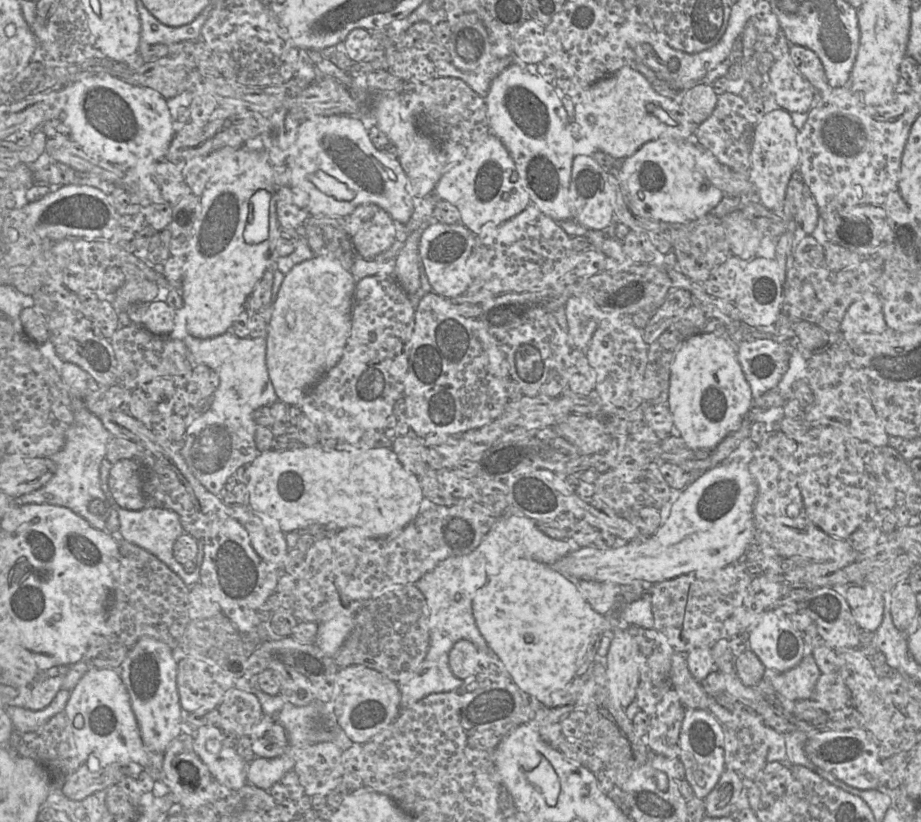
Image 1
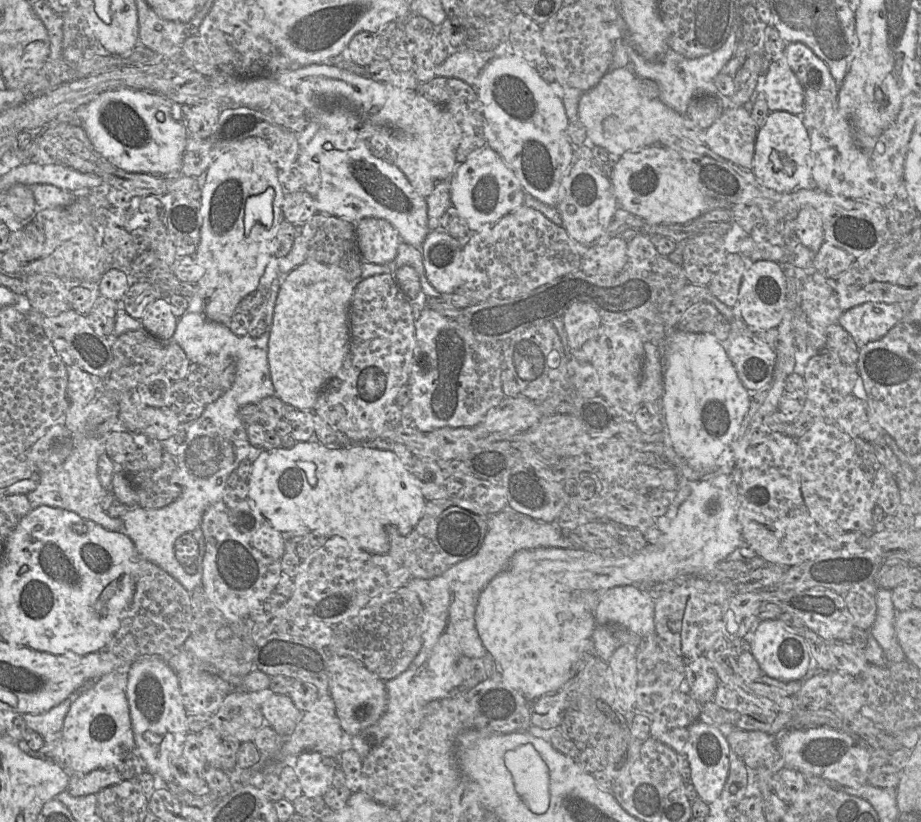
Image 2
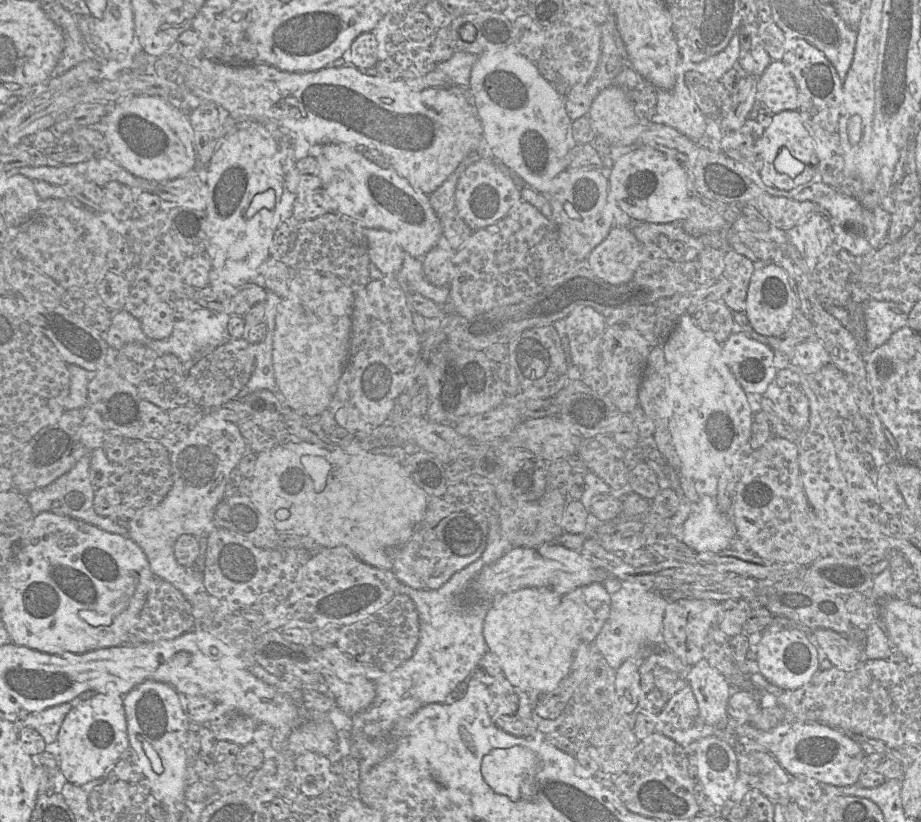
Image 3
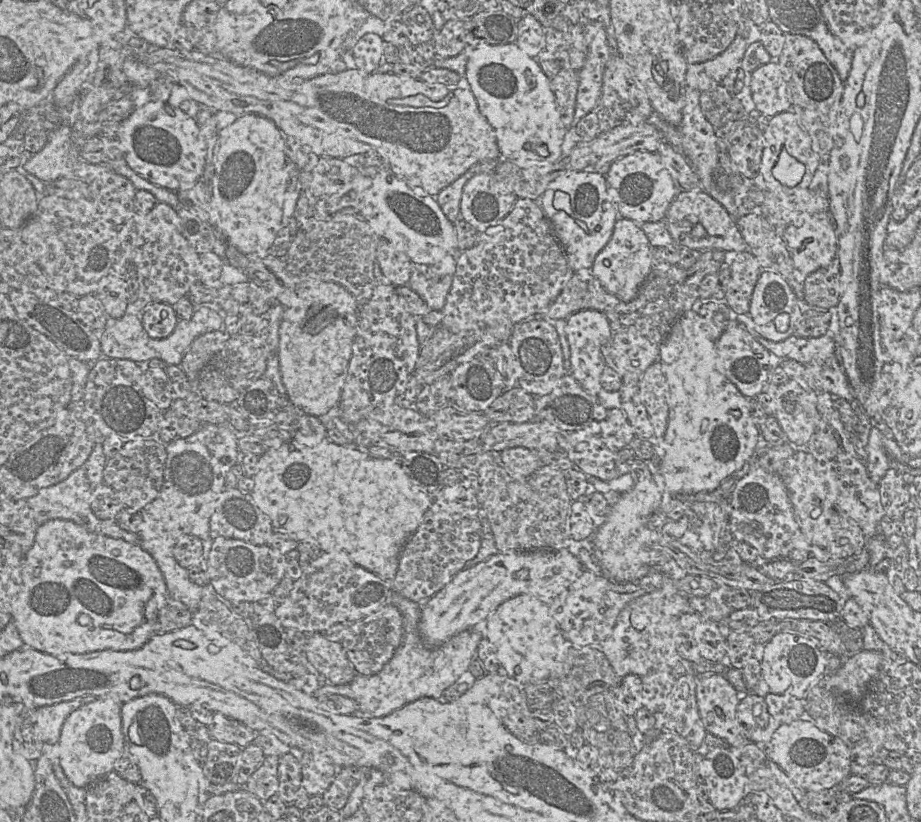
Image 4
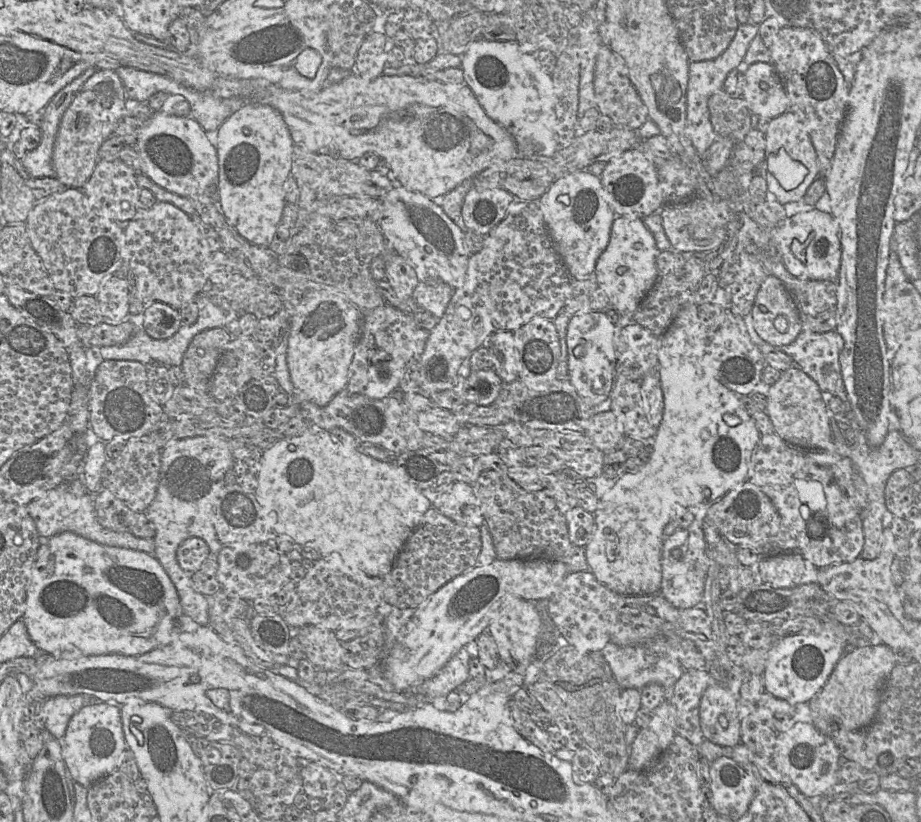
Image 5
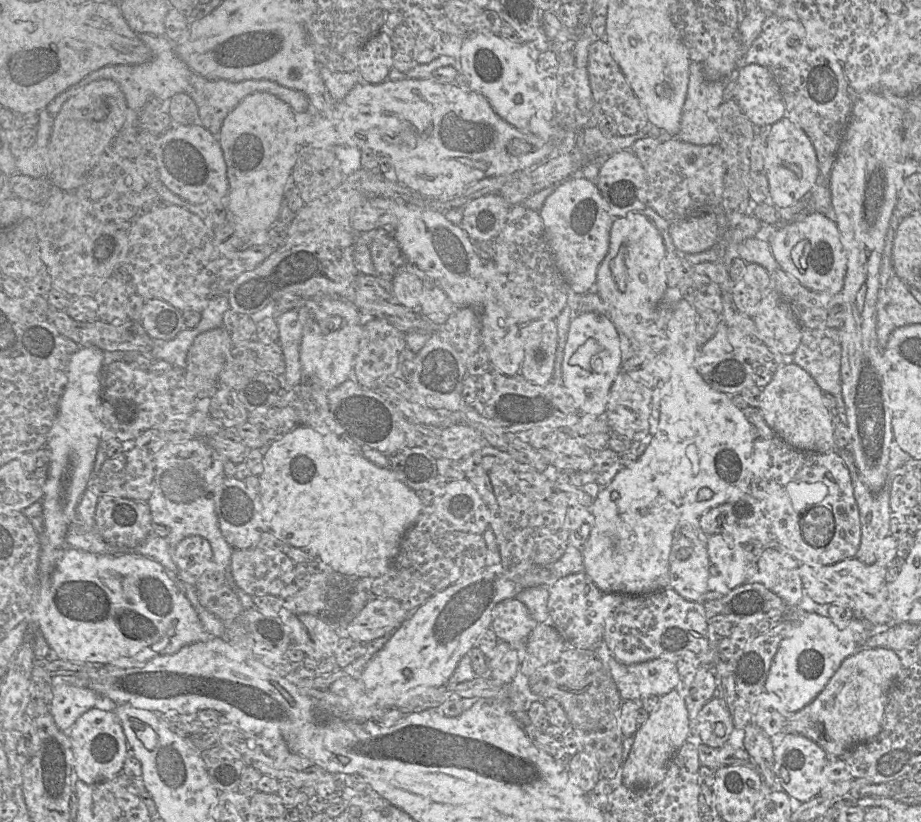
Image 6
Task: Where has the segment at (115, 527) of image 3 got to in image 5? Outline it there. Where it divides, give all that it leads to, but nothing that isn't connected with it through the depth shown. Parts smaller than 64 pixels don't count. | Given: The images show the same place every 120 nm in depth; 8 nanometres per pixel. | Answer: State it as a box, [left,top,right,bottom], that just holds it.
[25,475,155,554]

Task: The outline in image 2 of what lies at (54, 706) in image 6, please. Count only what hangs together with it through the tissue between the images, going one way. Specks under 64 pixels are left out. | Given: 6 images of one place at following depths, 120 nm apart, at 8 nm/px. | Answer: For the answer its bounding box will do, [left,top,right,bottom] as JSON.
[23,681,95,738]

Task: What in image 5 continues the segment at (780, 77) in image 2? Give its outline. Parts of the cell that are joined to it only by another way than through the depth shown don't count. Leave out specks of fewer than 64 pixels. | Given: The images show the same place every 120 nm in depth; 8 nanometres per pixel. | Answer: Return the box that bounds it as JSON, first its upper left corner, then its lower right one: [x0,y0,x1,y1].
[742,62,789,119]

